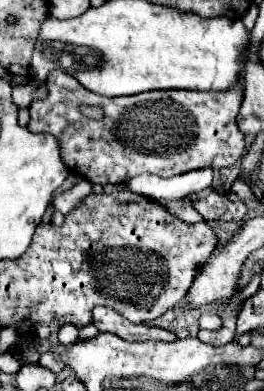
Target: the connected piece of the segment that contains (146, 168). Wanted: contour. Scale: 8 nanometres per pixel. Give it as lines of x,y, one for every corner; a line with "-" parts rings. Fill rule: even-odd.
52,70
46,78
48,96
34,100
30,104
30,132
52,134
58,140
64,164
88,178
92,184
118,184
126,178
134,178
144,172
158,174
160,178
172,178
198,168
228,168
234,166
244,154
244,134
240,134
236,116
242,102
242,84
228,92
190,92
190,90
154,90
136,96
100,96
86,90
76,78
64,70
-
80,106
100,106
104,116
100,120
90,120
80,112

